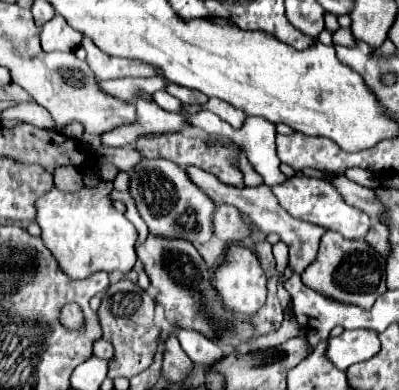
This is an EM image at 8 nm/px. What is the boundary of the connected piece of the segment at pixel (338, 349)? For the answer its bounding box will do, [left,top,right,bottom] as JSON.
[327,330,381,370]

